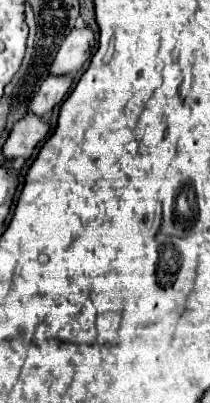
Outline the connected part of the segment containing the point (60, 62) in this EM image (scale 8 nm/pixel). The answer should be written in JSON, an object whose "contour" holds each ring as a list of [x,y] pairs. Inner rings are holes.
{"contour":[[[88,27],[74,29],[60,45],[60,49],[50,65],[50,75],[78,73],[84,67],[84,63],[90,59],[92,47],[94,47],[94,33]]]}

